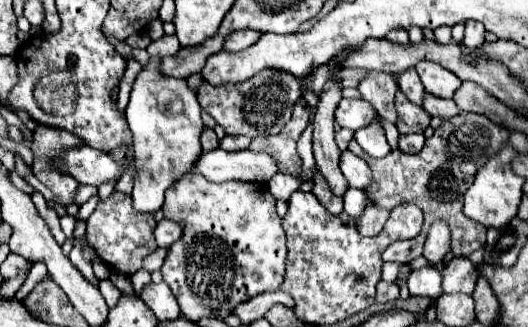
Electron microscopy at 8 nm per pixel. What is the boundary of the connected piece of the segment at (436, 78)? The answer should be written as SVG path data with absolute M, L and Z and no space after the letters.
M422 61L422 63L416 63L414 69L418 71L426 93L430 93L430 95L436 95L442 99L452 99L454 91L462 85L462 81L454 73L450 73L448 69L442 69L438 63Z

